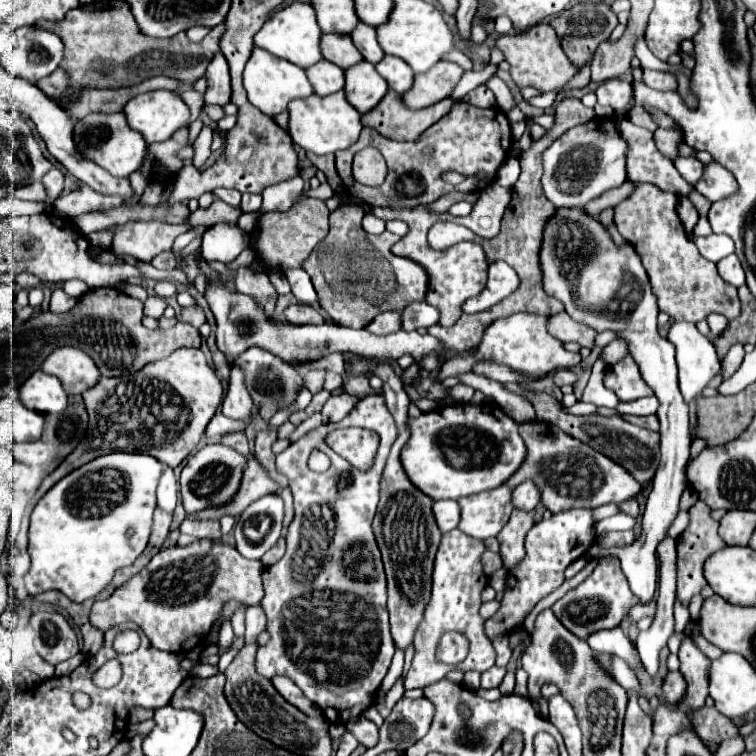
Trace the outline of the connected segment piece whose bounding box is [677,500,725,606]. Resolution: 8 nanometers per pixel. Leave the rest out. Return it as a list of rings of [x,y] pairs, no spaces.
[[[697,500],[695,506],[691,506],[691,510],[689,510],[691,522],[689,522],[687,530],[679,536],[679,542],[677,542],[677,598],[683,602],[683,606],[687,606],[691,596],[699,594],[701,588],[707,584],[705,576],[703,576],[703,562],[707,560],[707,556],[725,548],[725,542],[717,534],[719,522],[715,522],[709,512],[711,512],[709,506],[705,502]]]

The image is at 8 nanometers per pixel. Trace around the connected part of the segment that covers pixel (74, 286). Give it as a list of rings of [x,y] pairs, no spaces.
[[[69,280],[69,282],[65,282],[65,284],[63,284],[63,290],[65,290],[69,296],[79,298],[79,296],[81,296],[81,294],[85,294],[89,288],[87,288],[87,284],[85,284],[85,282],[79,282],[79,280]]]

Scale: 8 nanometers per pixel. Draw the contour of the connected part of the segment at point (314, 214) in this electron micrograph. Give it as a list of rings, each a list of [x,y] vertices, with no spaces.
[[[303,198],[287,212],[267,212],[261,216],[259,226],[255,230],[255,250],[257,256],[265,262],[269,270],[285,270],[299,268],[303,260],[311,254],[311,250],[327,236],[329,232],[329,210],[323,200]]]

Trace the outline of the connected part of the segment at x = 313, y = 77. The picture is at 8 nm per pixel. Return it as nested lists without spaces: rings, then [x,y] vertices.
[[[319,60],[315,66],[307,68],[305,72],[315,94],[319,96],[333,94],[345,86],[345,72],[327,60]]]

